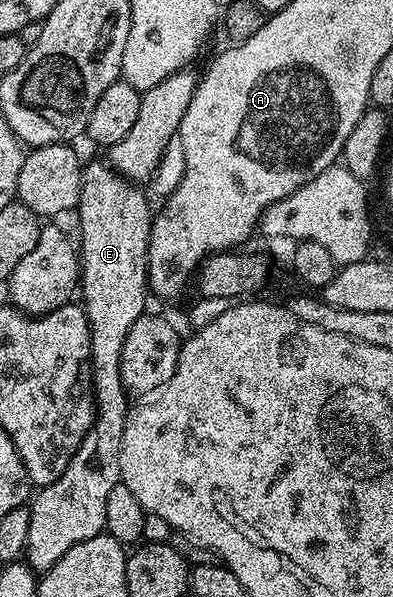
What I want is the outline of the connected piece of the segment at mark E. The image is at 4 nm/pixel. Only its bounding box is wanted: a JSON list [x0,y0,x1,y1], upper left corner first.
[23,162,154,573]

